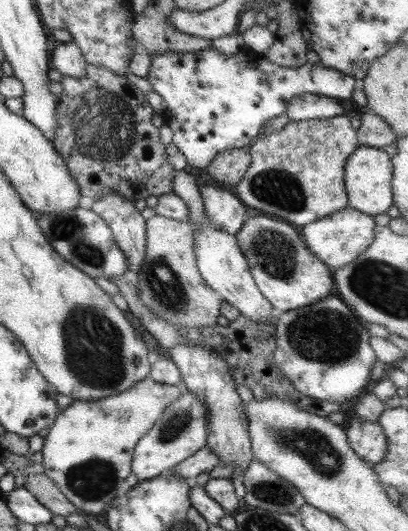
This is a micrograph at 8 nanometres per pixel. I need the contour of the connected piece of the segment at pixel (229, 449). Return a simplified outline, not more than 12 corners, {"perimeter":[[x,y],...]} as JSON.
{"perimeter":[[163,351],[207,413],[205,446],[240,478],[252,459],[245,407],[223,357]]}

